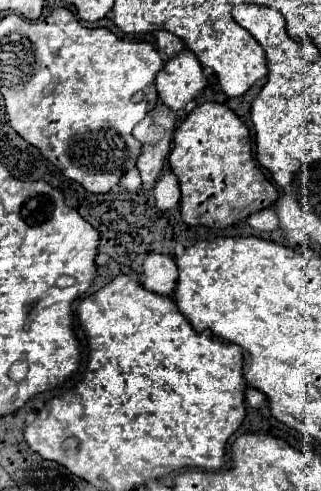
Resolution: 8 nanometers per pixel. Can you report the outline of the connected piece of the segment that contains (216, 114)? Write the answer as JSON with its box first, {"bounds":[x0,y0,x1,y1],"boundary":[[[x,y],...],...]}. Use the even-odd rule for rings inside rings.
{"bounds":[168,102,278,228],"boundary":[[[204,102],[196,106],[174,130],[174,144],[168,156],[172,172],[178,176],[180,182],[180,210],[186,224],[202,224],[210,228],[226,228],[236,224],[238,220],[244,220],[248,214],[268,208],[276,198],[278,192],[272,186],[272,182],[262,174],[262,170],[256,166],[252,156],[252,140],[248,134],[248,128],[242,124],[242,120],[224,104],[218,102]]]}

